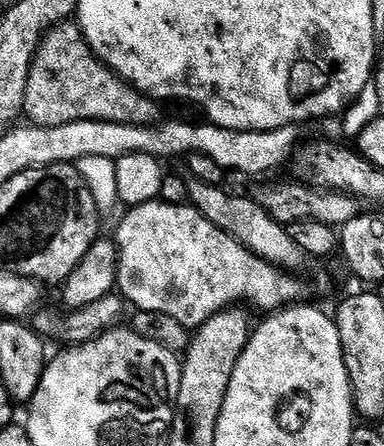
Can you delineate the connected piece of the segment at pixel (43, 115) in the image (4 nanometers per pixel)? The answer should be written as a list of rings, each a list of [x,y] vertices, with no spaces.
[[[57,24],[41,38],[29,67],[23,110],[34,126],[55,128],[79,120],[150,126],[157,107],[156,100],[122,81],[93,54],[76,24]]]

